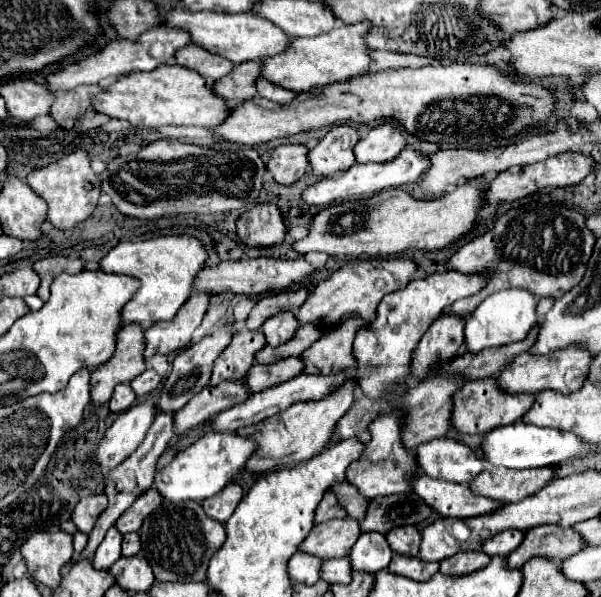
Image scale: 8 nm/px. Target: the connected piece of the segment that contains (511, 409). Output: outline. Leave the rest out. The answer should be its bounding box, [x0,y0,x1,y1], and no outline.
[452,376,534,434]

